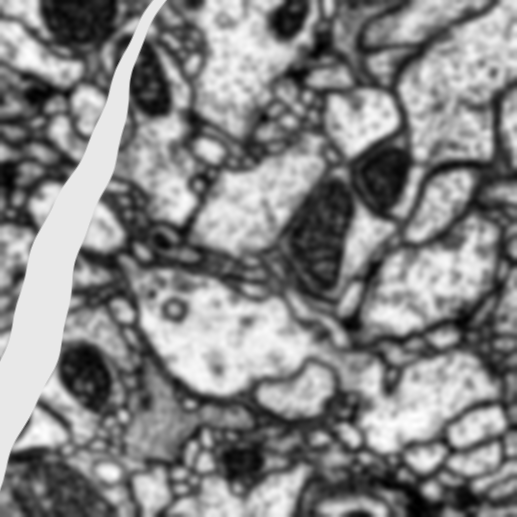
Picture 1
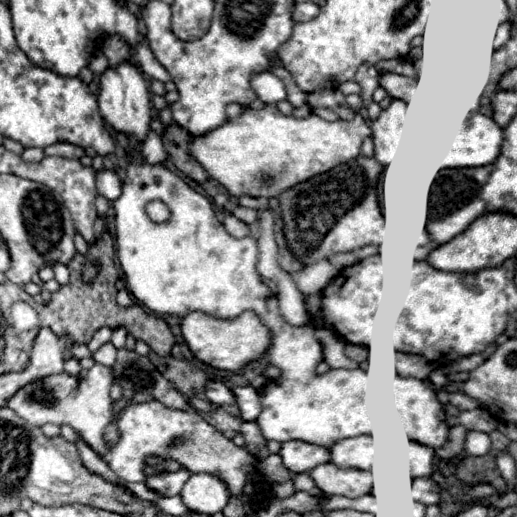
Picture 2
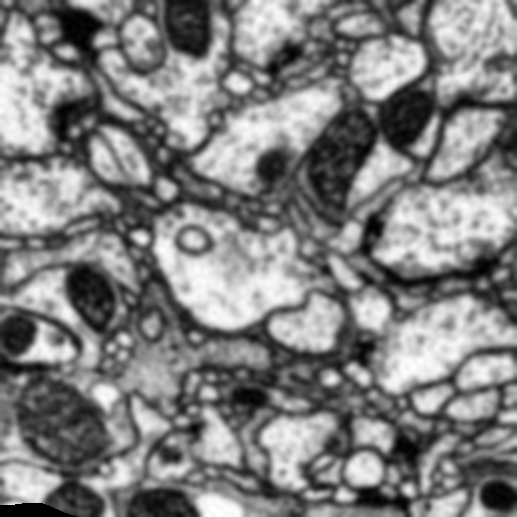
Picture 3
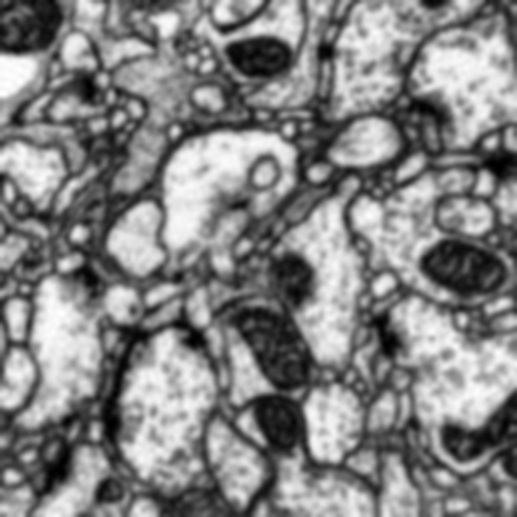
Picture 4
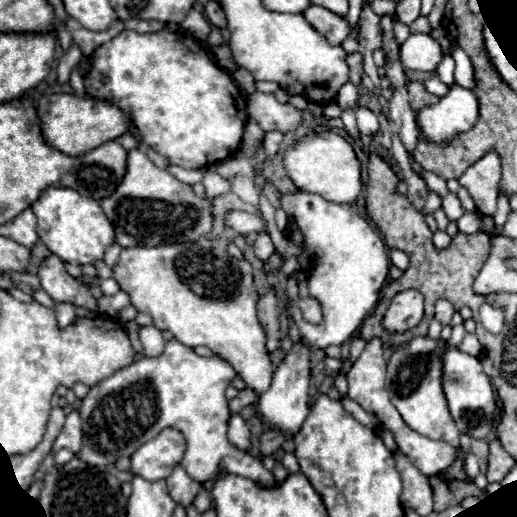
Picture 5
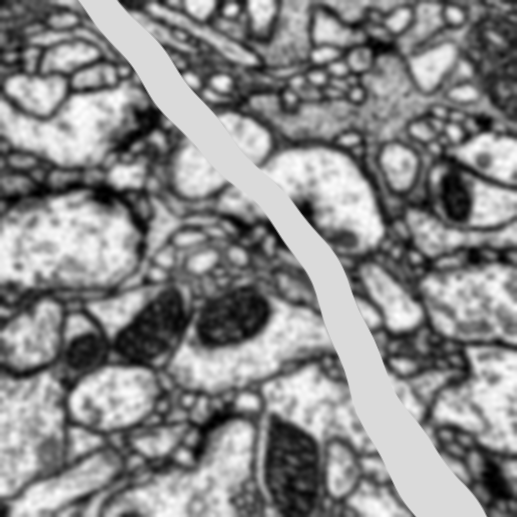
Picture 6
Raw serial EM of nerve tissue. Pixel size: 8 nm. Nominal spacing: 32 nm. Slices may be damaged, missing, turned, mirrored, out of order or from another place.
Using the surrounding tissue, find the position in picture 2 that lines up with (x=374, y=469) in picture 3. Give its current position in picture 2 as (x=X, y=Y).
(x=217, y=494)

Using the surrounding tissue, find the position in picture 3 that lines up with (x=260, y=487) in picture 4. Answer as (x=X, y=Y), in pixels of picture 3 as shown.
(x=476, y=103)

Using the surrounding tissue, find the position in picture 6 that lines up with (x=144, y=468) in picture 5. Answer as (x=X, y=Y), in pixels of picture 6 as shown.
(x=342, y=486)

